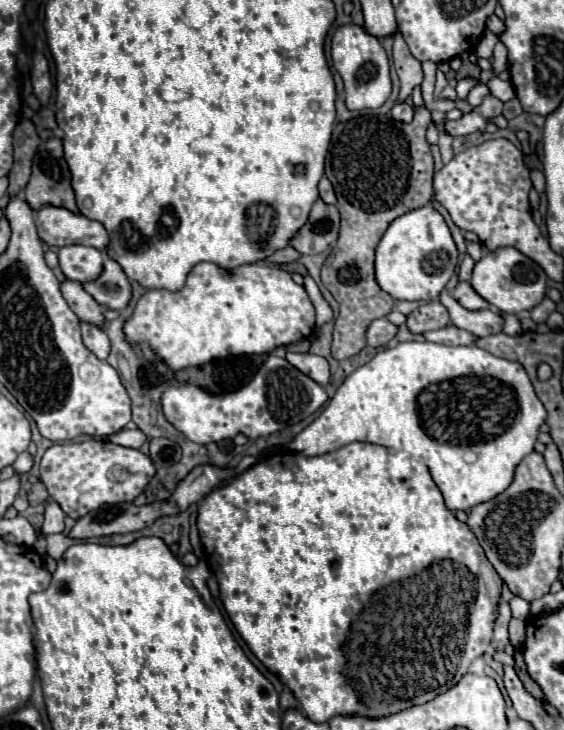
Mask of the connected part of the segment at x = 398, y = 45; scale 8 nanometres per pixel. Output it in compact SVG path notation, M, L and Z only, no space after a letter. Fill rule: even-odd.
M399 31L393 37L393 63L401 79L401 91L397 103L403 103L411 95L413 87L423 81L423 71L421 71L421 63L409 53L409 47L405 45L405 39L401 37Z

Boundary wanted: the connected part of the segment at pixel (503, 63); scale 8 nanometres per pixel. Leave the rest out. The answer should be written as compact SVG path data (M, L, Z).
M497 41L497 45L495 45L495 53L493 53L493 67L495 67L495 71L497 71L497 73L501 73L501 71L505 71L505 69L507 69L507 49L505 49L505 45L503 45L501 41Z

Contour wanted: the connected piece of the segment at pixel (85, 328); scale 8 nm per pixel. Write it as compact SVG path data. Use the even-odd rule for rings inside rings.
M83 323L81 325L81 331L83 331L83 343L85 347L99 359L99 361L105 361L109 357L109 339L105 335L103 329L99 327L93 327L89 323Z

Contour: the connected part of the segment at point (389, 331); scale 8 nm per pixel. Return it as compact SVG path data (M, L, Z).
M377 319L367 329L367 345L371 347L385 347L397 333L397 327L387 319Z

